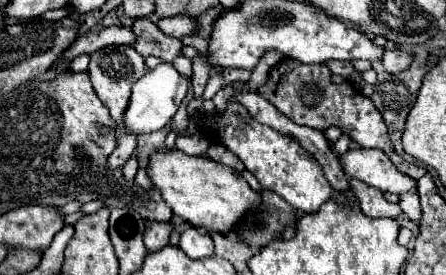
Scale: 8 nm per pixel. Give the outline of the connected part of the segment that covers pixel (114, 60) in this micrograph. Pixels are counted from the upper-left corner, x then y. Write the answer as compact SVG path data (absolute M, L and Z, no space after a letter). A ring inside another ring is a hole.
M107 45L107 47L101 47L101 49L91 53L87 71L89 71L89 79L91 79L91 85L93 85L95 93L99 95L99 99L111 111L111 117L115 119L115 123L121 125L125 109L129 105L131 87L137 79L141 79L141 75L145 75L143 57L131 45Z

